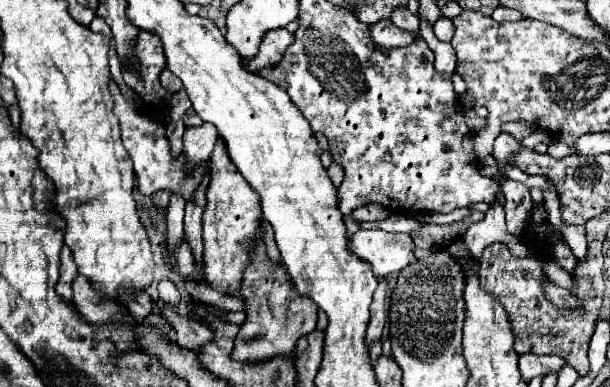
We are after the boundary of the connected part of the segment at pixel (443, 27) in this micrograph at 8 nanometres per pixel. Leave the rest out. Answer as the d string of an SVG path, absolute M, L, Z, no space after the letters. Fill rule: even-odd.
M441 17L441 19L433 25L433 31L435 31L435 35L437 35L439 41L451 41L451 35L455 33L453 29L455 29L453 21L449 21L449 19L445 19L445 17Z

